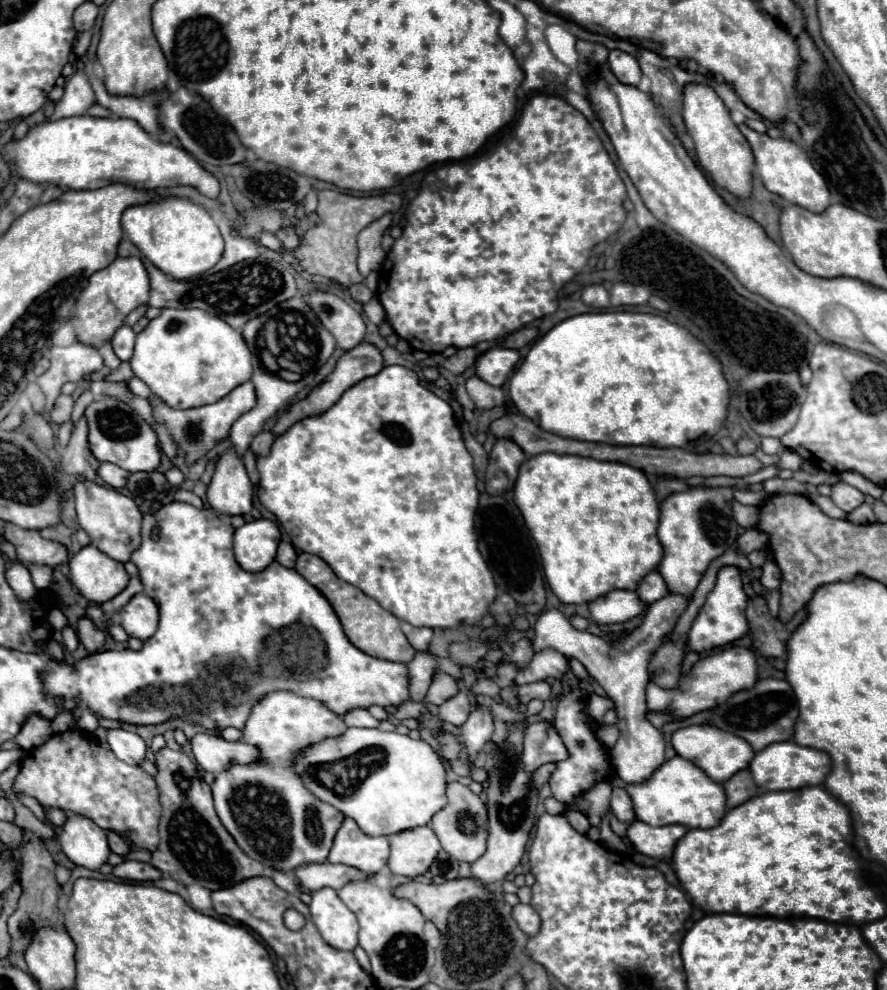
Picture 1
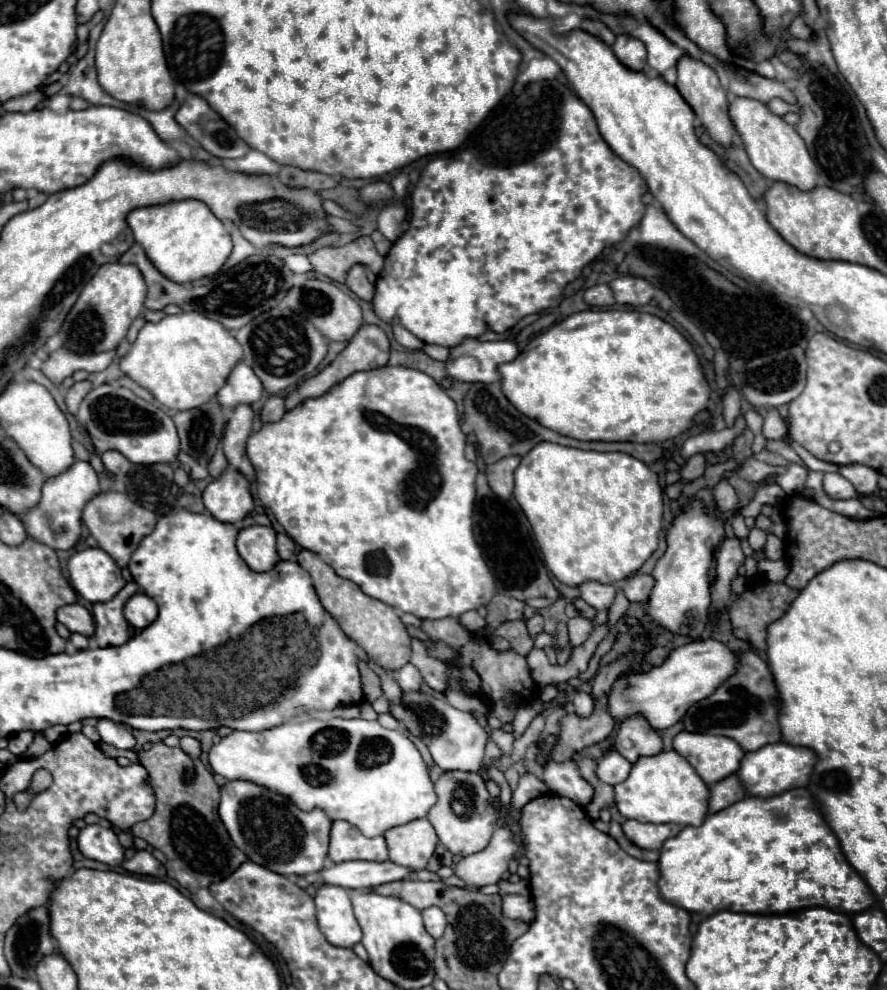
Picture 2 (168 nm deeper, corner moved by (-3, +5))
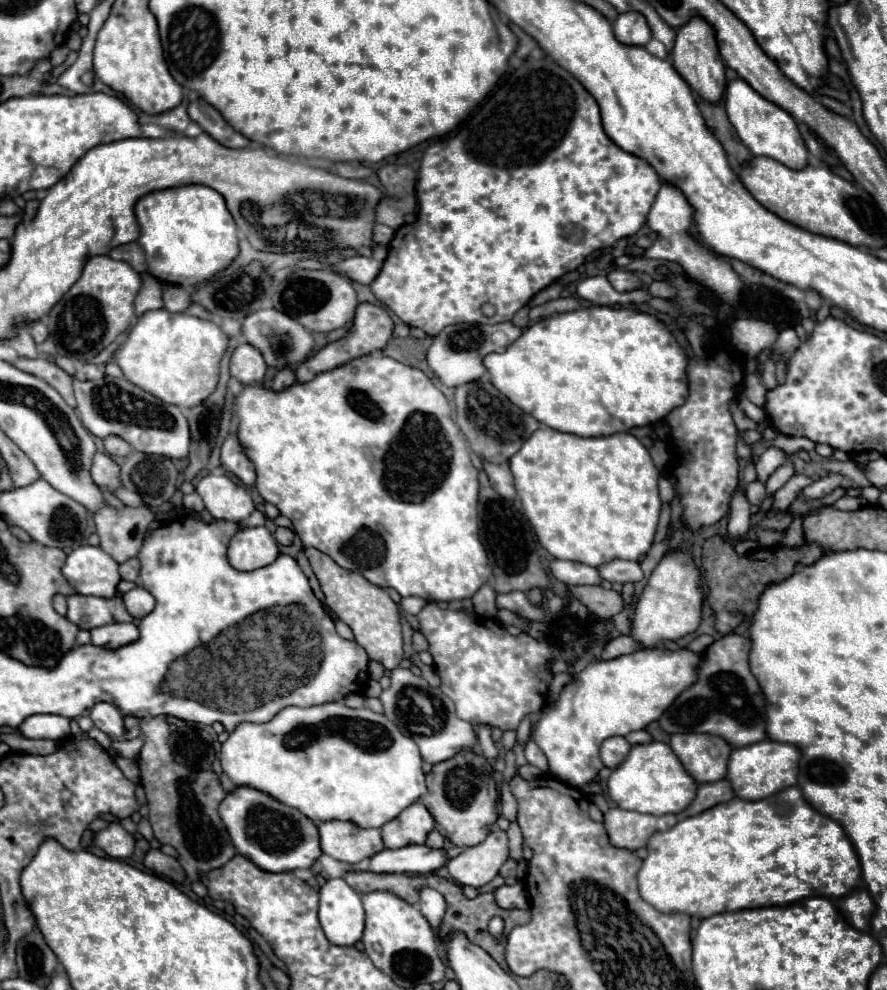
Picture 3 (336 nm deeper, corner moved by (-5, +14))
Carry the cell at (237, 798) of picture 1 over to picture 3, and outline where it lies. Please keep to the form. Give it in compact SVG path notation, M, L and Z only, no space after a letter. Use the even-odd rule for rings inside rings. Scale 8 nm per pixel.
M241 786L229 792L219 806L219 816L231 836L235 850L265 872L311 868L313 862L321 856L317 826L295 808L273 800L269 794L255 788Z

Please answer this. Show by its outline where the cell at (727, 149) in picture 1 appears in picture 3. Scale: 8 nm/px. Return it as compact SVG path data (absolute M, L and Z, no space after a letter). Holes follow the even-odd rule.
M693 16L687 24L677 28L675 46L673 46L673 66L687 80L689 86L697 90L697 94L707 102L719 102L725 90L725 64L717 48L717 38L713 26L701 18Z

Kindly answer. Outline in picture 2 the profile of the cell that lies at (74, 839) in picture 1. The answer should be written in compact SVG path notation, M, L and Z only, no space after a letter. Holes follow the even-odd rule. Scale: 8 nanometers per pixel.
M85 825L77 835L77 847L87 859L107 865L117 865L117 861L123 859L123 847L119 845L115 831L101 825Z

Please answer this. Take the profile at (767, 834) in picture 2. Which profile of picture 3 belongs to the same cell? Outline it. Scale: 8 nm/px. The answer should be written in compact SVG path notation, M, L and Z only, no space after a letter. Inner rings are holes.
M797 786L757 802L733 798L697 816L689 816L667 832L655 832L647 842L647 852L637 872L641 896L663 914L681 912L691 918L759 906L787 906L809 896L839 900L853 892L861 880L861 864L843 828L829 816L815 812Z

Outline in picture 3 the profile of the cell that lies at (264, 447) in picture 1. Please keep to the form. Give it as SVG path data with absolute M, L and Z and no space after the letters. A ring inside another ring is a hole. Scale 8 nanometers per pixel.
M281 368L273 378L273 390L283 390L295 382L295 372L291 368Z

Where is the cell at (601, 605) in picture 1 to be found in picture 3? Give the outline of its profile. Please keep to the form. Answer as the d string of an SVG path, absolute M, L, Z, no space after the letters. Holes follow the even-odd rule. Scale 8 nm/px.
M553 560L551 562L551 574L557 582L563 582L565 586L581 586L581 584L599 584L601 578L597 576L597 570L593 566L571 562L571 560Z

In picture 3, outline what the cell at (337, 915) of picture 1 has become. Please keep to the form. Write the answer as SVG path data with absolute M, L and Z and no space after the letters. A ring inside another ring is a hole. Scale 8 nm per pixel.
M331 878L319 892L319 920L325 936L335 946L353 946L365 928L365 910L357 894L343 878Z

